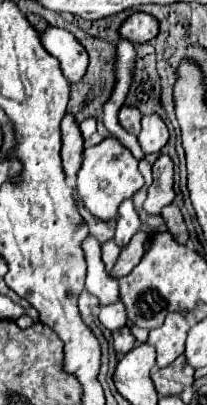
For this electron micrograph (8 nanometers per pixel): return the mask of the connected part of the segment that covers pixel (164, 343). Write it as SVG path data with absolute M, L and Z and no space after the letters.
M167 314L163 326L149 332L147 344L157 350L157 368L165 368L177 356L185 352L185 338L189 332L189 322L185 314Z

